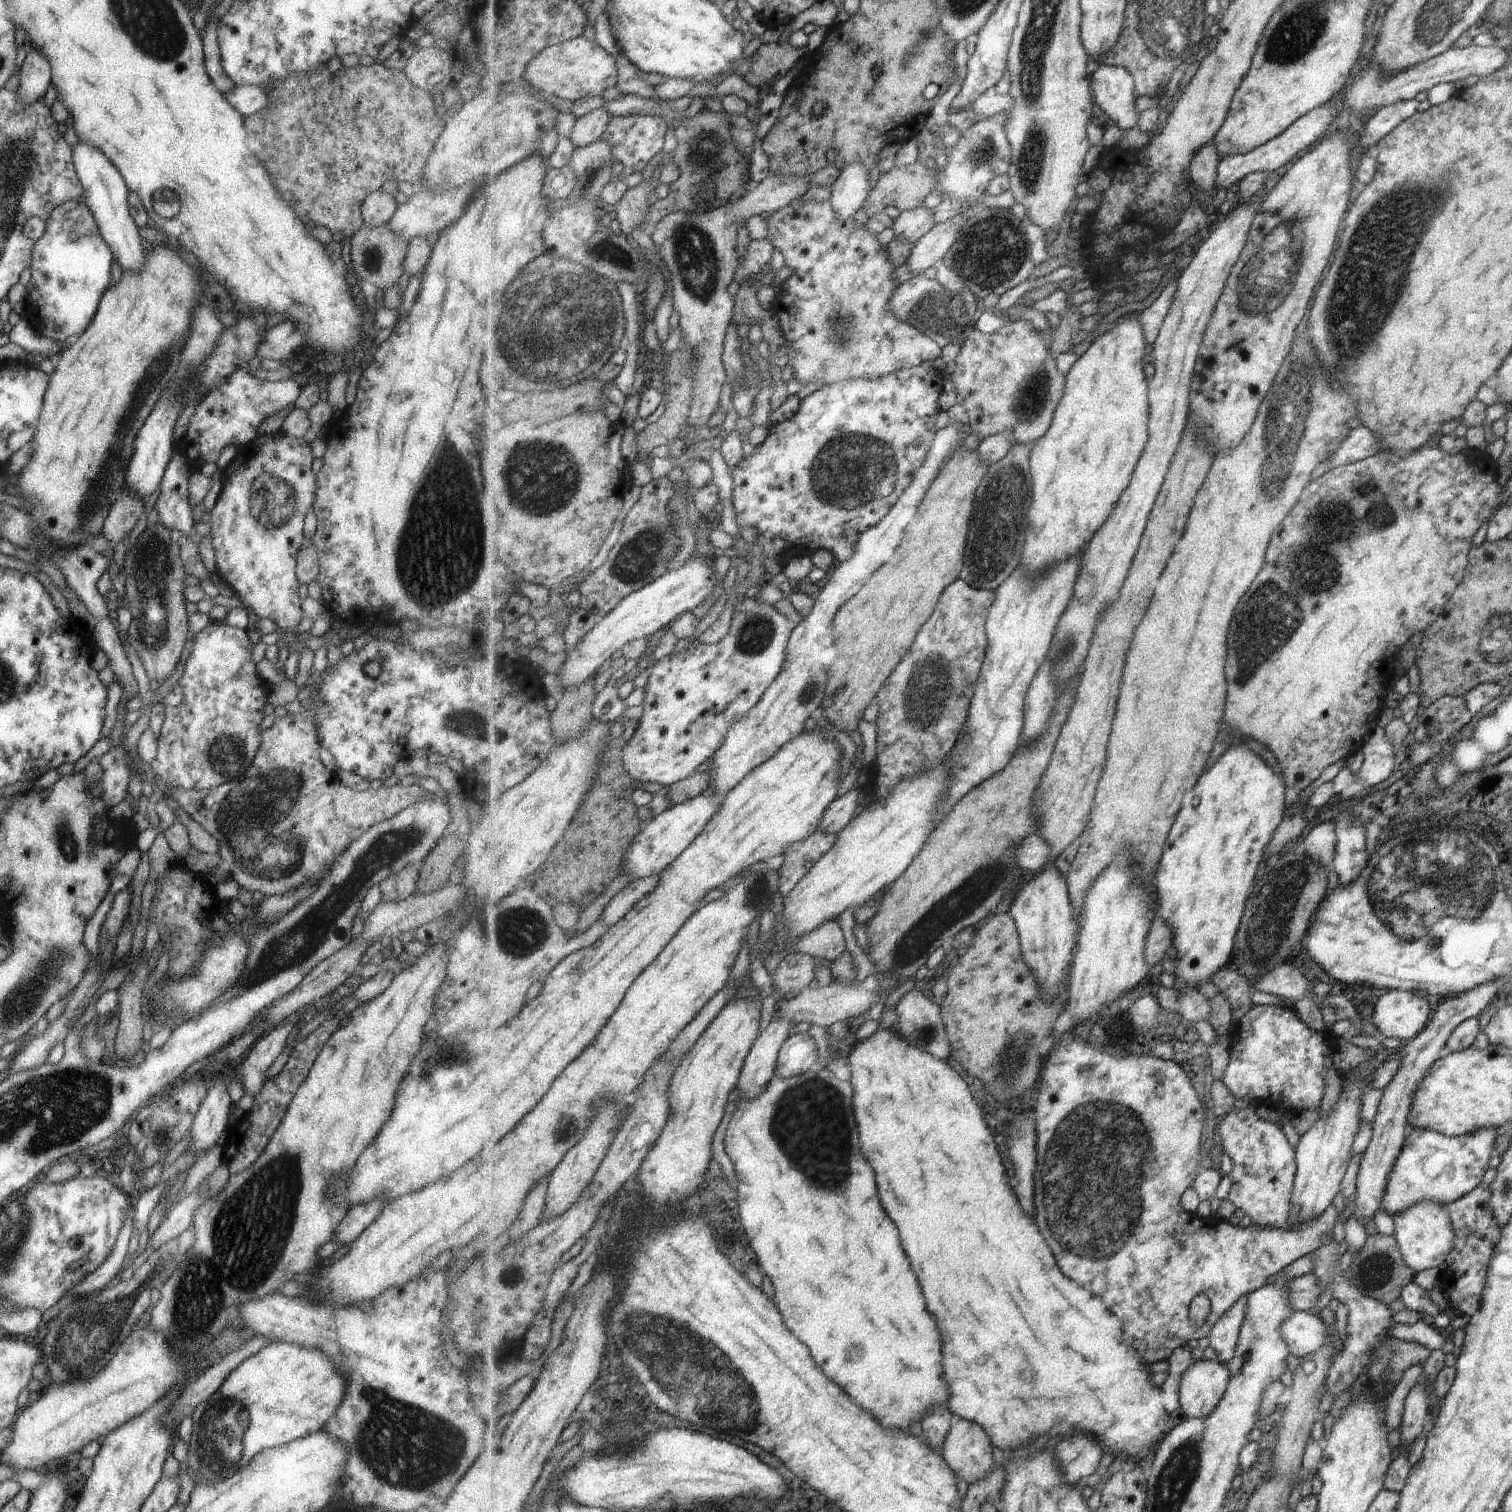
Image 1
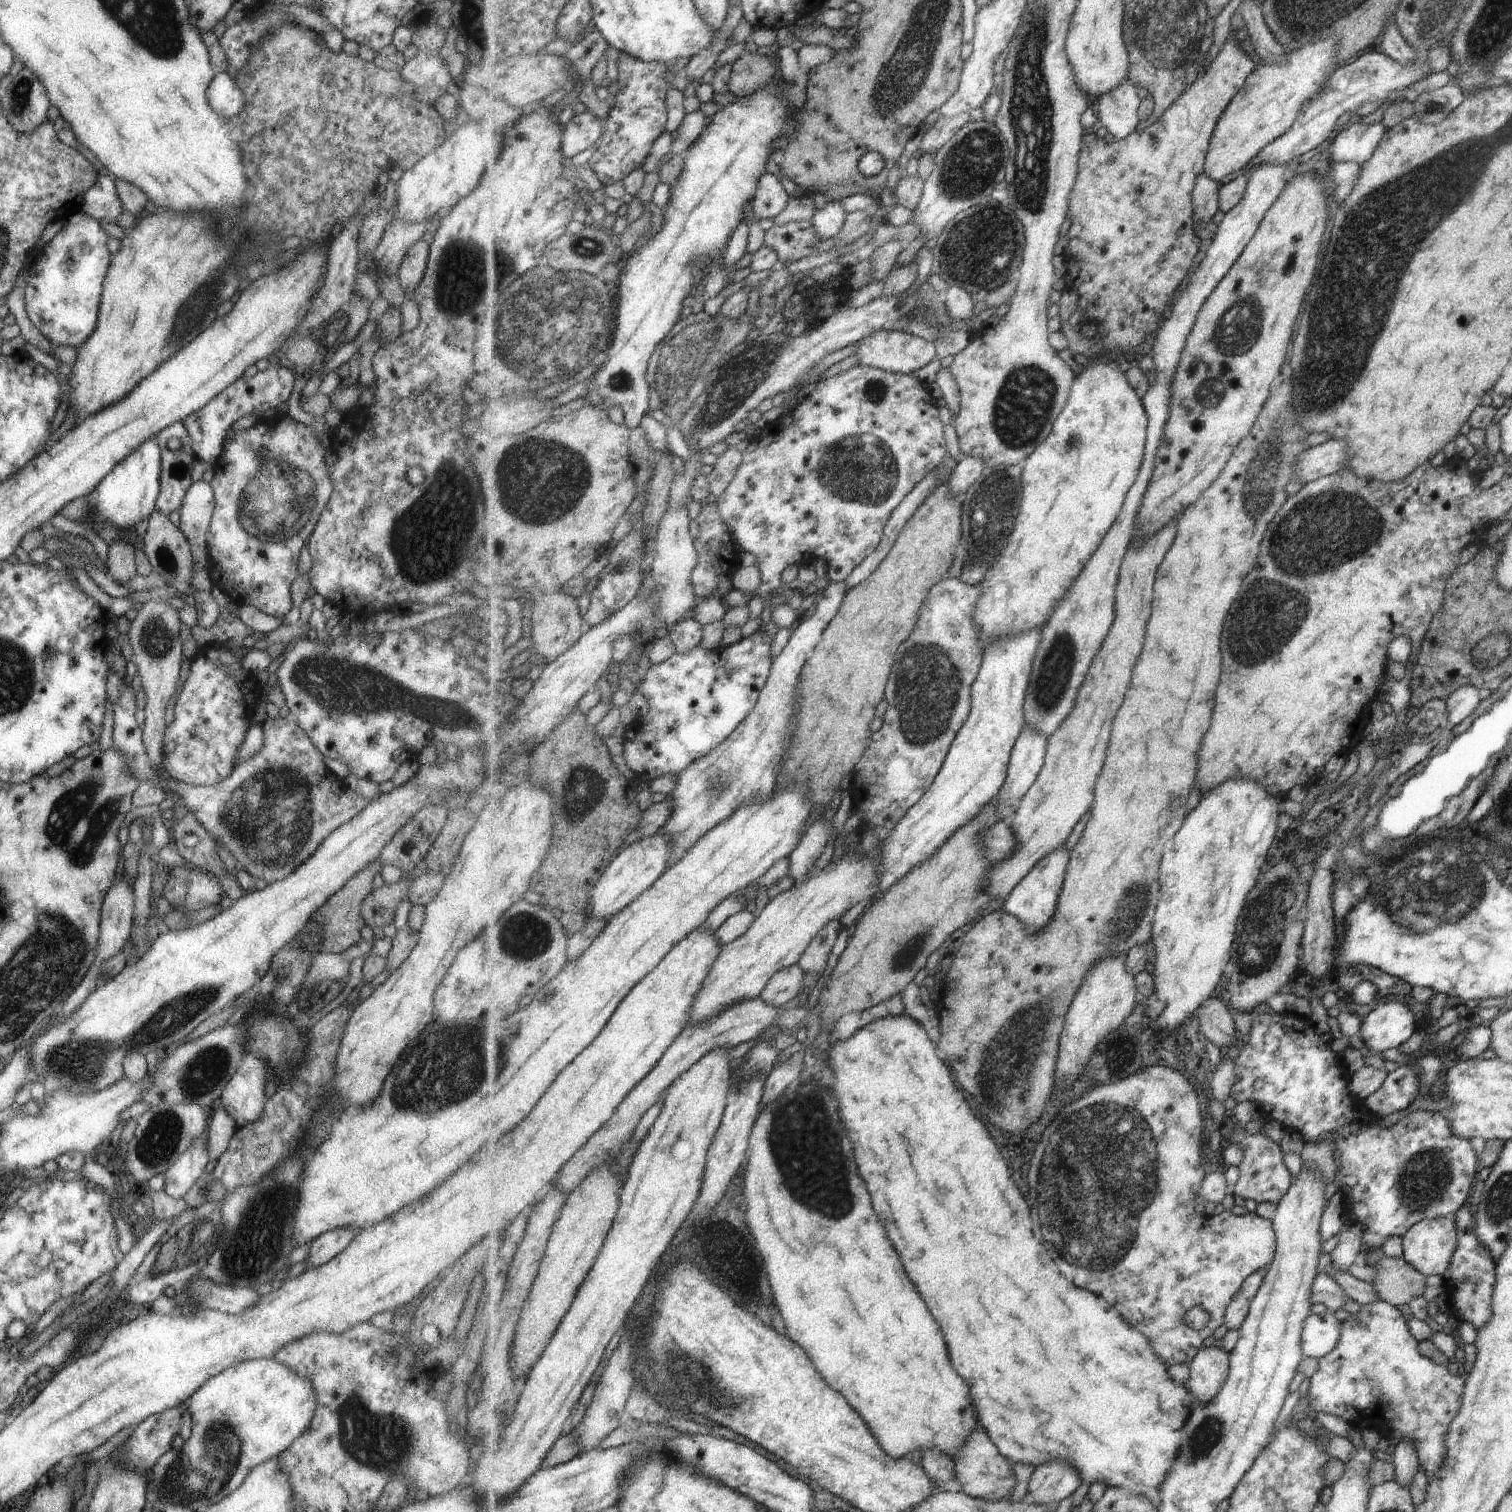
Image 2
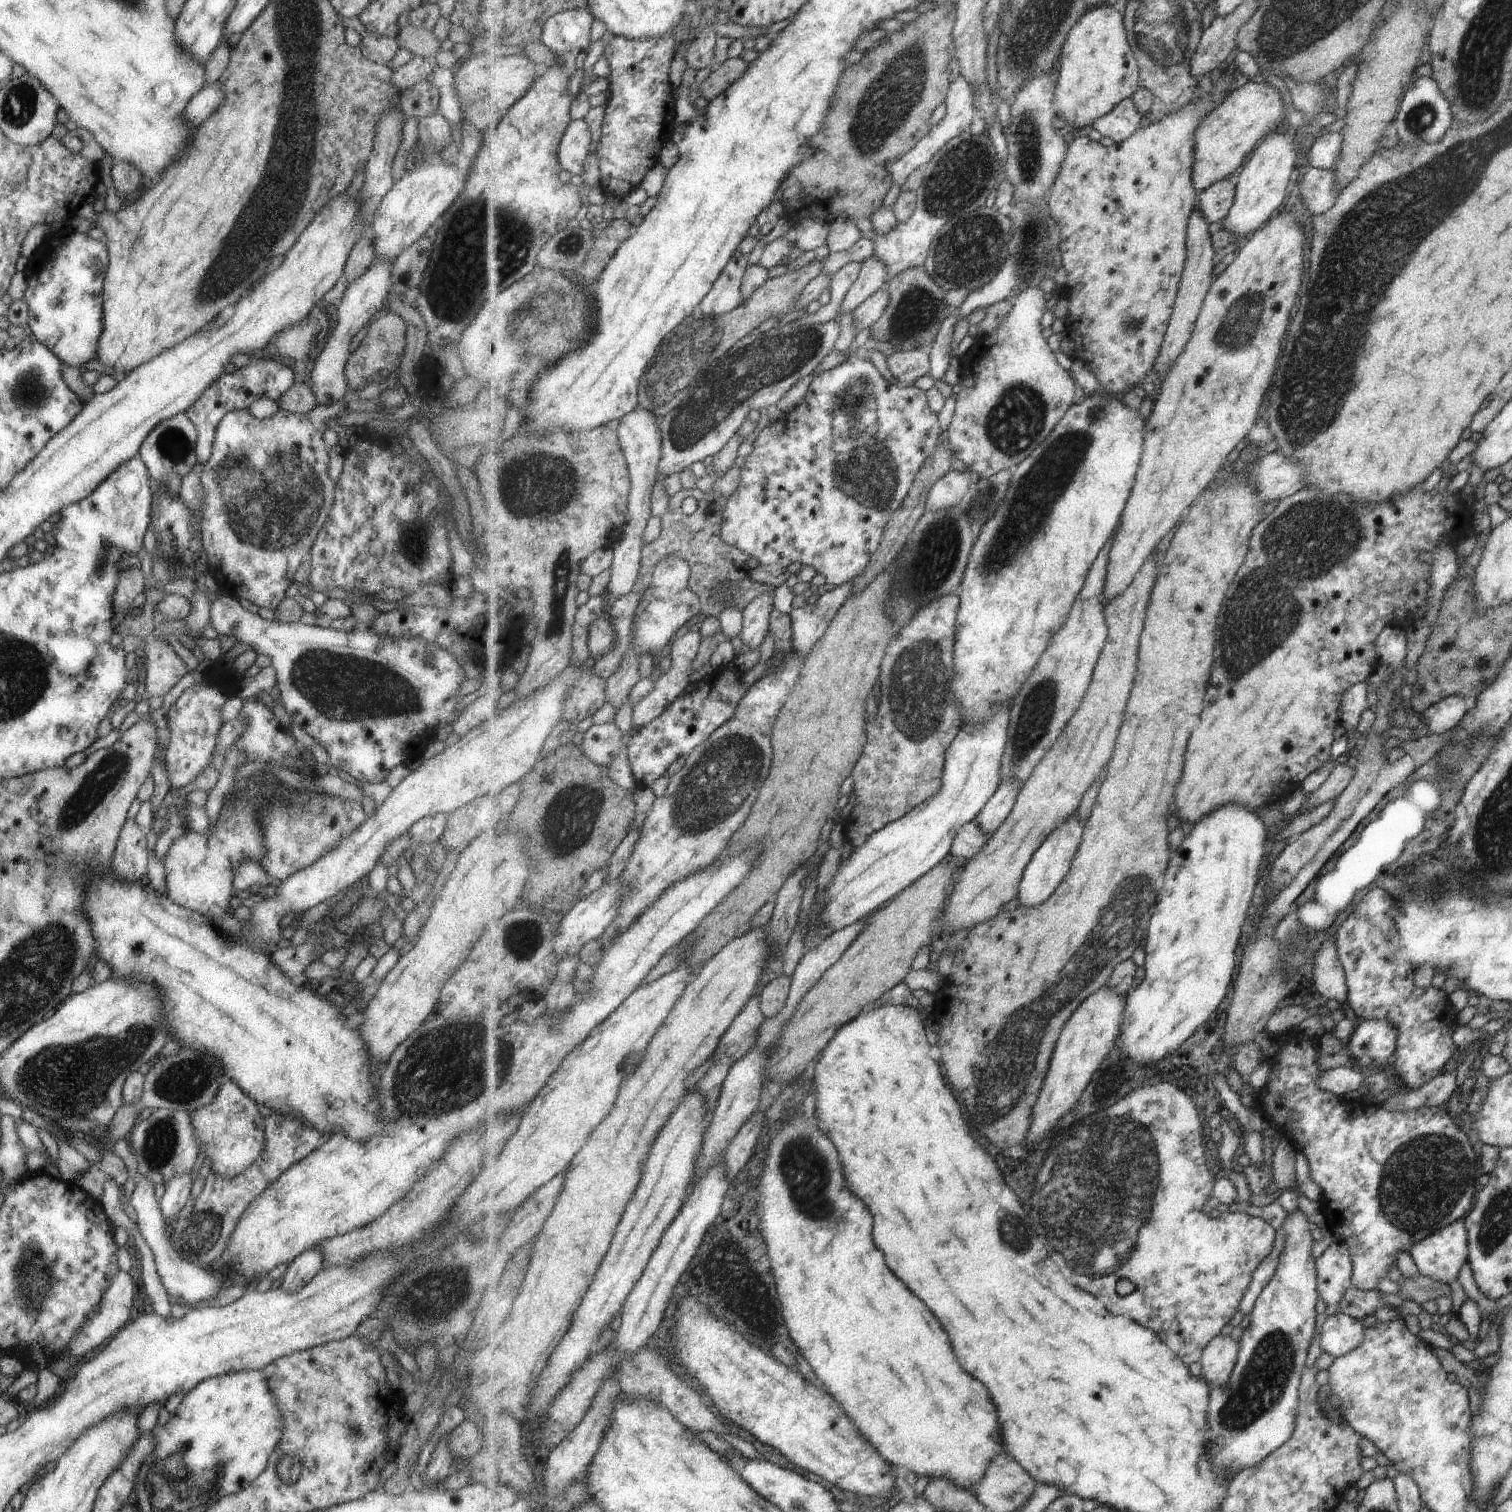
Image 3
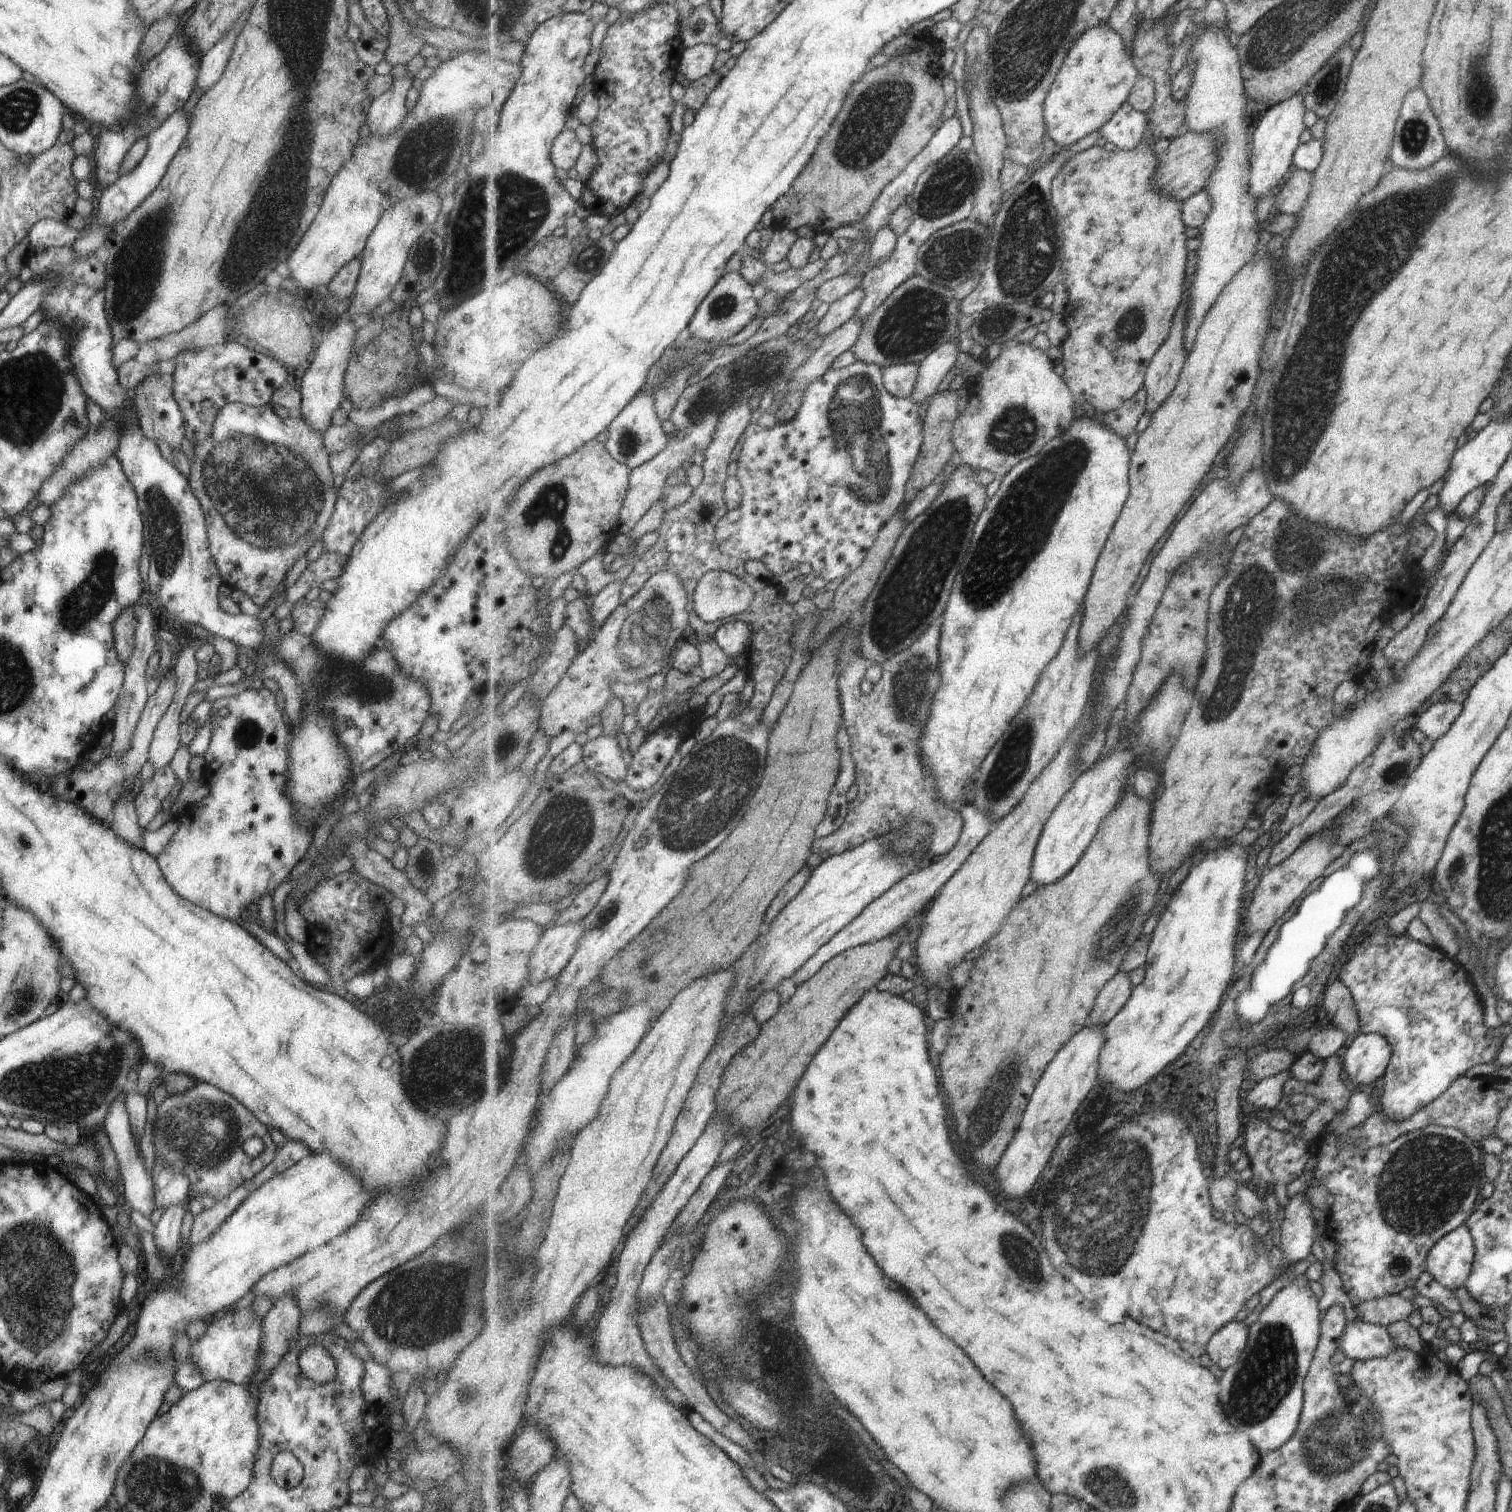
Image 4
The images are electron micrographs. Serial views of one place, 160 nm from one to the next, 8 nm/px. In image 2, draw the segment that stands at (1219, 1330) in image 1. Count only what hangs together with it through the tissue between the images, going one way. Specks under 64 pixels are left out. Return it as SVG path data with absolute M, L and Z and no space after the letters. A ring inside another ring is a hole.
M1269 1268L1259 1269L1256 1273L1253 1273L1244 1282L1240 1292L1233 1297L1224 1318L1224 1326L1227 1330L1230 1328L1238 1328L1239 1330L1243 1326L1243 1323L1247 1320L1251 1303L1257 1296L1257 1293L1260 1292L1261 1285L1267 1276L1268 1270Z

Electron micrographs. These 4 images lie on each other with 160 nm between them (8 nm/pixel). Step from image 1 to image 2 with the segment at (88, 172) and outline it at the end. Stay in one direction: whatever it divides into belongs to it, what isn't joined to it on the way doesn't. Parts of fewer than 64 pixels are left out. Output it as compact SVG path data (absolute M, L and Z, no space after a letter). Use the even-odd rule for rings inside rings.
M98 175L93 186L84 192L80 210L88 217L112 224L113 219L123 210L110 175Z

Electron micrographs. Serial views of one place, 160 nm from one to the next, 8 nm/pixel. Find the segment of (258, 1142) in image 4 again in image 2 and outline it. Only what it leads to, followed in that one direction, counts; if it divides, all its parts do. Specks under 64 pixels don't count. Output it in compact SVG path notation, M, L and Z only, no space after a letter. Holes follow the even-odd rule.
M247 1053L220 1094L223 1110L234 1120L235 1128L255 1122L264 1105L266 1063L260 1055Z

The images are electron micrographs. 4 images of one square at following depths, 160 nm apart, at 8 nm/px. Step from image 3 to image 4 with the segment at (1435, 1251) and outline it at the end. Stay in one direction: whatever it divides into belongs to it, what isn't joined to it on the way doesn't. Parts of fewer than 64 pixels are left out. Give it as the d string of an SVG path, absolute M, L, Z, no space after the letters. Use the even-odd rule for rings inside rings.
M1464 1225L1441 1236L1425 1254L1425 1272L1450 1291L1464 1287L1473 1261L1471 1236Z

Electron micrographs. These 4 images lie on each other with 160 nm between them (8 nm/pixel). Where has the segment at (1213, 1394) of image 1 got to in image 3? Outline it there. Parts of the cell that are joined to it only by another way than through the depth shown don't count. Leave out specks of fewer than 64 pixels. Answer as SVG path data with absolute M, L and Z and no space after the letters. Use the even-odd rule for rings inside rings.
M1227 1336L1215 1337L1204 1350L1201 1362L1201 1377L1212 1388L1227 1385L1237 1366L1240 1341Z

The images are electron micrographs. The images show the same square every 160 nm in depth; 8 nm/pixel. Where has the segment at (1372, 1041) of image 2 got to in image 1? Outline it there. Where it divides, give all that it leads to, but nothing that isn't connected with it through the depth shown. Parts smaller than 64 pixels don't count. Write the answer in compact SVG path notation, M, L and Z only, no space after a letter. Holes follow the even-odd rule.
M1400 990L1384 993L1373 1004L1369 1020L1383 1038L1390 1036L1404 1043L1417 1036L1431 1016L1432 1007L1425 995Z

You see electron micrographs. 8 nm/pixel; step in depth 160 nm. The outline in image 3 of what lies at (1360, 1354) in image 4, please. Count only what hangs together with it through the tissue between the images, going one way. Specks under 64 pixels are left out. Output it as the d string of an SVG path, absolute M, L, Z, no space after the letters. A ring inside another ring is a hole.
M1337 1313L1321 1317L1318 1338L1315 1339L1316 1353L1323 1351L1333 1358L1340 1357L1357 1348L1363 1337L1363 1325L1350 1316Z

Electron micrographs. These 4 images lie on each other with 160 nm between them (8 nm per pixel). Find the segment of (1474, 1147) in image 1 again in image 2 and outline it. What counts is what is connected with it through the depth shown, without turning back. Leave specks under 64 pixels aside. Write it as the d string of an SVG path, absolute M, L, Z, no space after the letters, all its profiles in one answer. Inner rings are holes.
M1253 1012L1252 1028L1250 1030L1249 1043L1240 1049L1239 1056L1235 1060L1235 1072L1237 1073L1236 1083L1233 1085L1232 1098L1237 1100L1238 1103L1243 1101L1253 1101L1261 1106L1264 1118L1275 1119L1281 1123L1282 1128L1287 1132L1297 1133L1302 1140L1302 1144L1311 1145L1312 1143L1319 1143L1322 1139L1332 1141L1334 1151L1332 1152L1332 1159L1336 1166L1339 1165L1338 1173L1335 1170L1335 1179L1332 1182L1332 1188L1339 1190L1343 1200L1343 1218L1346 1224L1354 1223L1359 1225L1361 1229L1360 1252L1367 1251L1368 1249L1380 1247L1388 1236L1403 1236L1410 1226L1418 1223L1423 1219L1432 1219L1445 1216L1453 1216L1457 1210L1461 1209L1467 1201L1470 1200L1470 1188L1475 1182L1475 1176L1478 1169L1482 1166L1475 1156L1475 1152L1470 1145L1470 1142L1455 1136L1448 1127L1448 1122L1441 1117L1439 1112L1428 1108L1425 1111L1411 1110L1407 1112L1400 1120L1388 1127L1381 1126L1377 1121L1380 1118L1371 1118L1371 1114L1365 1108L1353 1109L1352 1098L1346 1086L1347 1072L1340 1063L1340 1059L1329 1046L1321 1043L1320 1036L1314 1033L1313 1027L1309 1019L1298 1017L1297 1015L1278 1015L1274 1012L1273 1015L1257 1014Z

